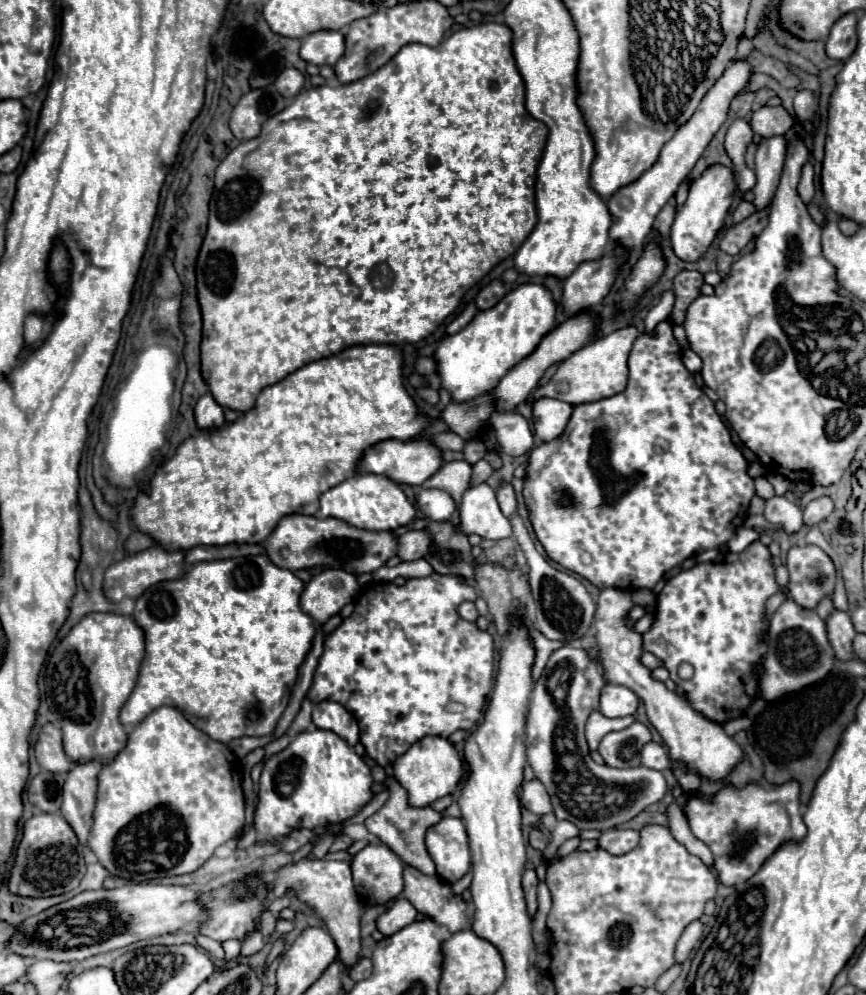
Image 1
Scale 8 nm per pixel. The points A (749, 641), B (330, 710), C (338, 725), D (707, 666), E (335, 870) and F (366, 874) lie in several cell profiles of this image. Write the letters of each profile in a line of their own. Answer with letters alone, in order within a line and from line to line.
A D
B C
E
F

